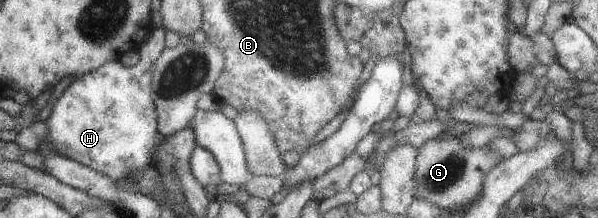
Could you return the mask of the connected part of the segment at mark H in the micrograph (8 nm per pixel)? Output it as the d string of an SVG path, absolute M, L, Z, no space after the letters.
M156 27L153 35L140 47L140 59L133 67L125 67L119 61L108 61L98 69L88 72L80 79L74 80L58 97L53 106L50 118L45 121L50 132L44 142L50 144L58 155L66 156L94 171L111 177L115 182L126 179L132 172L153 166L151 151L159 135L157 131L156 108L152 99L151 79L153 63L165 48L165 29Z

